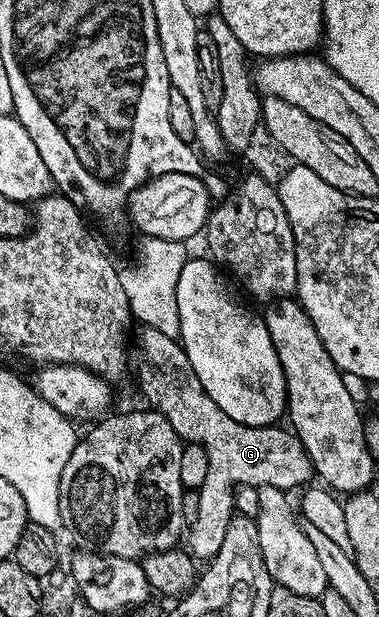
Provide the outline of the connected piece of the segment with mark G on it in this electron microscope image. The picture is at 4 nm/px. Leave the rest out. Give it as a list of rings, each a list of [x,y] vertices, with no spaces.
[[[143,328],[141,332],[142,334],[138,337],[139,343],[142,344],[142,354],[138,357],[138,381],[142,384],[143,395],[151,401],[147,402],[157,412],[166,416],[168,423],[172,423],[176,435],[181,437],[183,442],[203,445],[208,451],[208,479],[204,479],[204,483],[197,490],[200,495],[200,512],[196,515],[196,523],[188,526],[188,532],[184,537],[184,545],[186,541],[185,548],[191,558],[206,563],[220,551],[220,543],[224,543],[228,523],[235,512],[234,492],[237,486],[271,485],[283,491],[291,491],[290,489],[296,488],[297,485],[306,487],[311,484],[312,478],[315,476],[314,464],[310,461],[306,448],[298,442],[298,438],[289,428],[280,429],[281,427],[277,424],[245,426],[244,423],[230,419],[205,393],[200,379],[196,377],[196,373],[192,369],[188,355],[175,338],[160,335],[160,331],[155,329]]]

